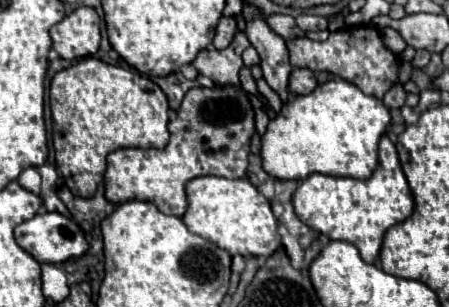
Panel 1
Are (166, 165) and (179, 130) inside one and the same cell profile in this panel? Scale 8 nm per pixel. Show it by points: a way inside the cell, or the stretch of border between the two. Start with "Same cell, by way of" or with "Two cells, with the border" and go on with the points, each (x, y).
Same cell, by way of (171, 149)

